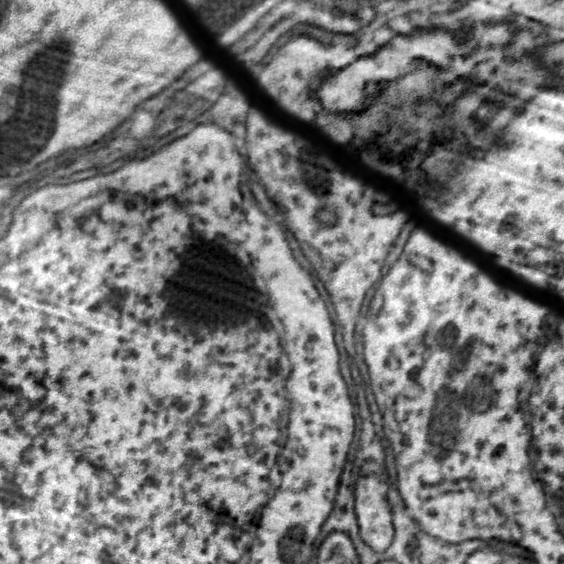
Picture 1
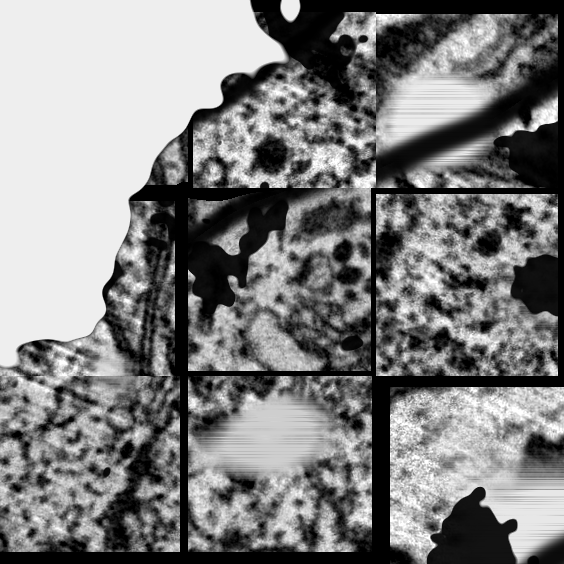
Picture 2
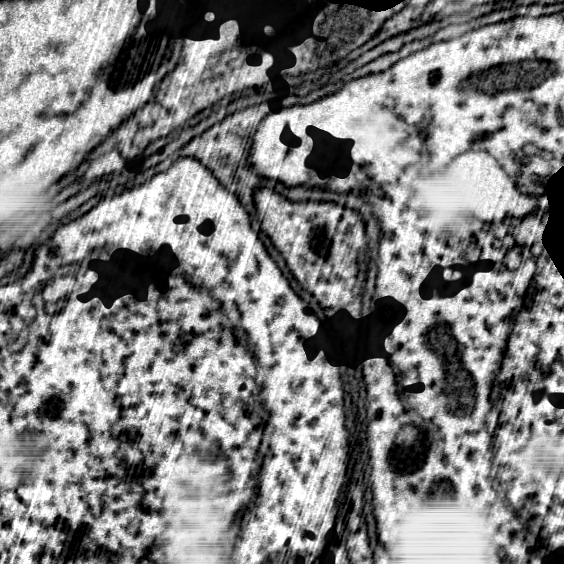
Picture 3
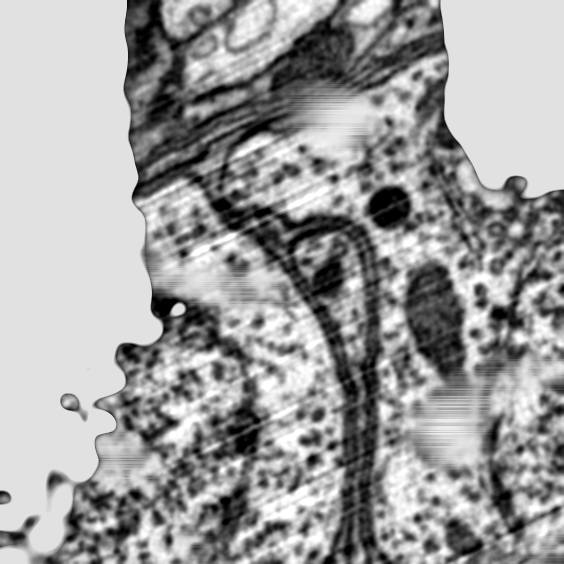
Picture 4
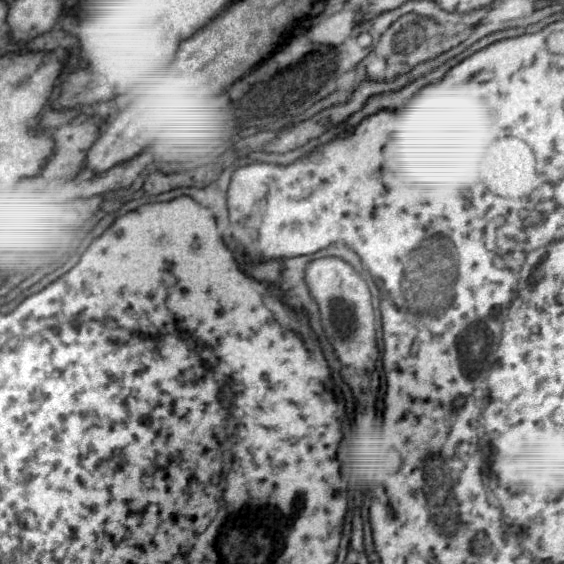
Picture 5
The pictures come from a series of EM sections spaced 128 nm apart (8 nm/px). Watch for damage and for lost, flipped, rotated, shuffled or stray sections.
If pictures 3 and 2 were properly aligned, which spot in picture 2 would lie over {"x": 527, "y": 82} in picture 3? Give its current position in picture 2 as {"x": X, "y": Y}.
{"x": 312, "y": 230}

